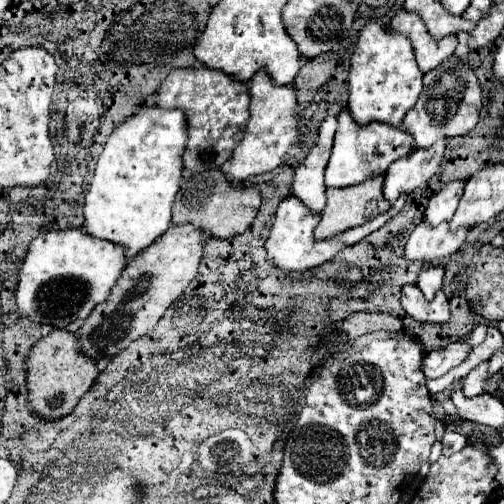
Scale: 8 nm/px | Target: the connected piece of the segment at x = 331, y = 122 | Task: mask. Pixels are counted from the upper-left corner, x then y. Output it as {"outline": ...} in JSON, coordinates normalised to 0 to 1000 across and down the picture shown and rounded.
{"outline":[[[651,230],[627,270],[627,290],[615,298],[607,317],[587,333],[583,365],[579,365],[579,389],[599,397],[607,413],[615,409],[615,421],[639,421],[647,405],[647,369],[643,369],[643,333],[655,313],[659,298],[659,274],[667,262],[671,238],[663,230]]]}

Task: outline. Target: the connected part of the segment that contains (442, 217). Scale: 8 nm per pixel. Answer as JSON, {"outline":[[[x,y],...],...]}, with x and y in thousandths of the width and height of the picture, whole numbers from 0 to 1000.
{"outline":[[[897,361],[885,373],[877,373],[869,385],[861,385],[849,401],[849,413],[841,421],[841,437],[853,448],[869,448],[877,440],[889,440],[905,413],[909,413],[909,397],[921,381],[921,361]]]}

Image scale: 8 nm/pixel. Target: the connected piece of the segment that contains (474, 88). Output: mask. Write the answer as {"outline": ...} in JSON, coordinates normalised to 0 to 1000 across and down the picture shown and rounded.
{"outline":[[[893,111],[877,123],[877,131],[841,147],[841,179],[825,202],[825,210],[806,226],[798,254],[817,274],[821,294],[849,294],[869,278],[925,270],[948,242],[956,214],[956,183],[944,147],[929,135],[925,123]]]}

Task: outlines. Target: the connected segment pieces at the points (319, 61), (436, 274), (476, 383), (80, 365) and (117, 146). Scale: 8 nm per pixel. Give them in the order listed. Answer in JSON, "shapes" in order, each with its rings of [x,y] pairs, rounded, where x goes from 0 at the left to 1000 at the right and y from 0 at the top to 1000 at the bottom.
{"shapes":[[[[663,103],[627,111],[623,119],[607,119],[603,131],[595,135],[583,171],[591,175],[591,218],[599,222],[623,194],[627,179],[651,163],[651,155],[663,147],[671,131],[671,115]]],[[[877,528],[841,532],[833,540],[833,548],[829,548],[829,571],[845,587],[845,595],[857,595],[865,587],[865,579],[877,571],[877,552],[881,552],[881,532]]],[[[956,718],[952,726],[944,726],[944,730],[925,746],[921,770],[917,770],[921,786],[925,786],[925,790],[937,790],[937,786],[956,782],[956,762],[960,762],[964,746],[968,746],[968,718]]],[[[103,655],[95,667],[75,675],[56,706],[56,774],[63,810],[99,833],[127,829],[139,821],[159,790],[179,774],[187,754],[194,750],[190,714],[179,706],[163,706],[163,690],[155,690],[155,667],[135,655]]],[[[274,206],[266,222],[242,238],[218,266],[206,298],[194,313],[190,341],[171,385],[167,405],[167,456],[190,472],[218,476],[226,484],[250,488],[250,508],[262,512],[290,488],[298,488],[313,468],[329,460],[341,433],[341,405],[357,377],[361,357],[361,302],[369,294],[369,222],[321,218],[306,206]]]]}

